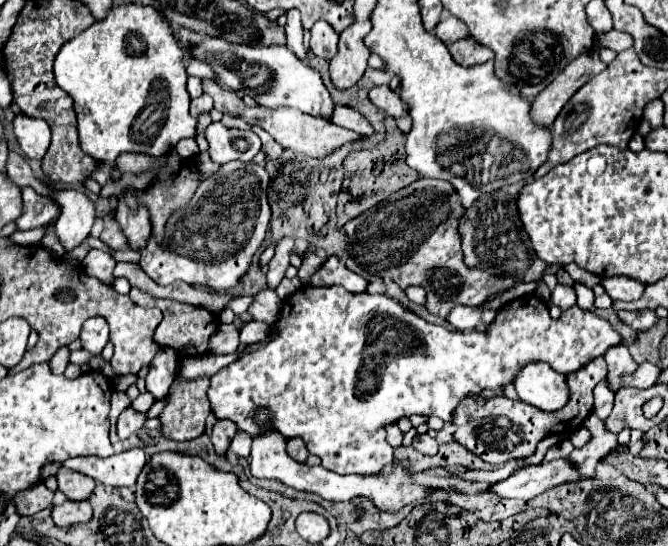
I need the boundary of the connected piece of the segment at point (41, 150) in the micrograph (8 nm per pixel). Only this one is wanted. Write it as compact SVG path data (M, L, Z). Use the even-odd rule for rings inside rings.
M26 115L14 117L14 133L22 151L30 159L42 159L50 145L50 127L44 119L34 119Z

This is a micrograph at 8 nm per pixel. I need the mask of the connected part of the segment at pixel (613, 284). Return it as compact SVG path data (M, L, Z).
M604 277L600 285L612 297L612 301L632 301L644 293L644 285L630 277Z

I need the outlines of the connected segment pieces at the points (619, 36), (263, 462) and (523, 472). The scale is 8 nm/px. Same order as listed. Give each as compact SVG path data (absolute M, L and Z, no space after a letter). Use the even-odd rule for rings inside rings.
M610 29L608 33L598 35L596 43L598 43L598 47L606 47L606 49L612 49L612 51L620 53L620 51L626 51L626 49L632 47L632 37L628 33Z
M268 433L268 437L256 437L252 443L252 455L250 455L250 471L258 479L276 479L284 485L296 489L296 491L308 491L316 493L326 501L352 501L354 497L366 497L376 505L376 509L386 513L398 513L408 503L418 503L430 497L432 487L420 485L412 477L410 461L408 459L394 459L394 469L388 475L338 475L332 471L326 471L324 467L308 467L306 463L296 463L286 453L286 441L280 437L280 433Z
M552 461L542 465L522 465L508 479L492 485L492 493L506 499L532 499L556 485L576 481L576 471L568 469L564 461Z

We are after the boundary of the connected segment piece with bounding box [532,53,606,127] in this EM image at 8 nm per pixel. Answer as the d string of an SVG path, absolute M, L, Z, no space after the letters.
M586 53L570 61L566 69L542 91L532 103L532 119L538 125L550 127L560 113L560 109L568 103L568 99L594 75L602 73L606 63L600 61L598 53Z

